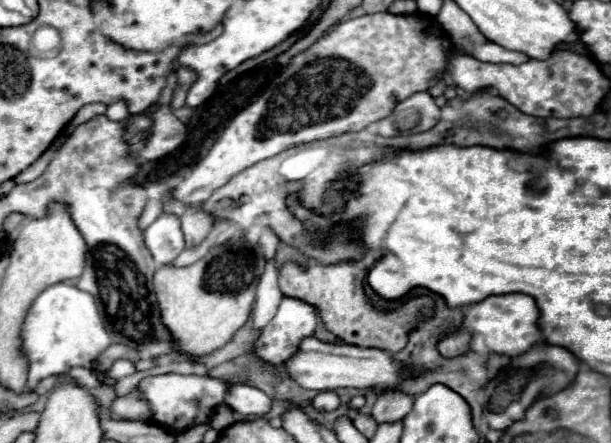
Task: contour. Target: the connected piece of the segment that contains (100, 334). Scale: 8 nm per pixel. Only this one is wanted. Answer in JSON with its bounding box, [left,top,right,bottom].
[22,282,112,388]

